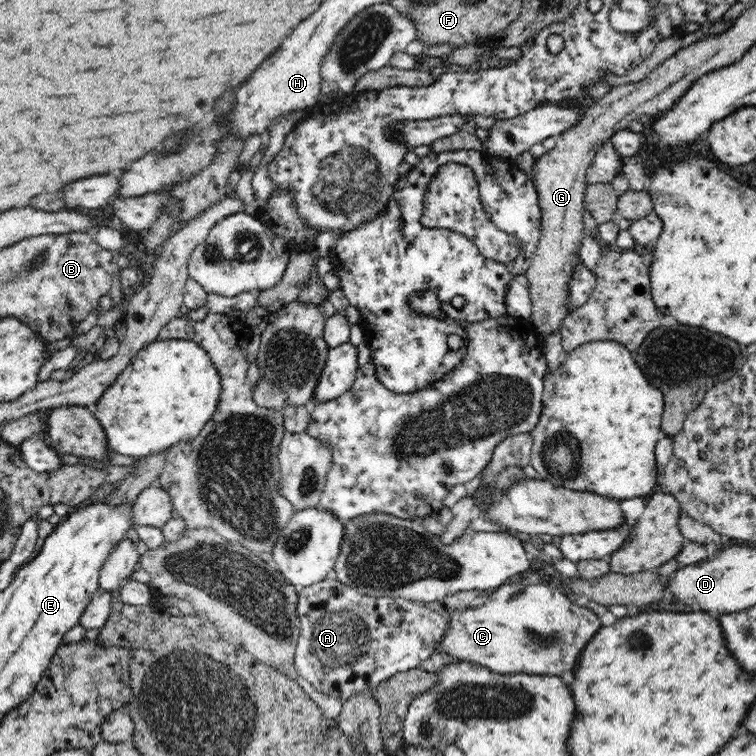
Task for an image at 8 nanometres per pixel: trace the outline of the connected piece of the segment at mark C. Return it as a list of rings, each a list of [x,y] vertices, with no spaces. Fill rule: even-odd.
[[[546,583],[528,584],[510,596],[510,586],[498,587],[482,600],[464,610],[448,610],[448,626],[444,638],[435,646],[435,652],[452,657],[455,661],[478,663],[499,674],[538,674],[569,678],[580,651],[602,628],[597,616],[586,608],[572,604],[567,595]]]

